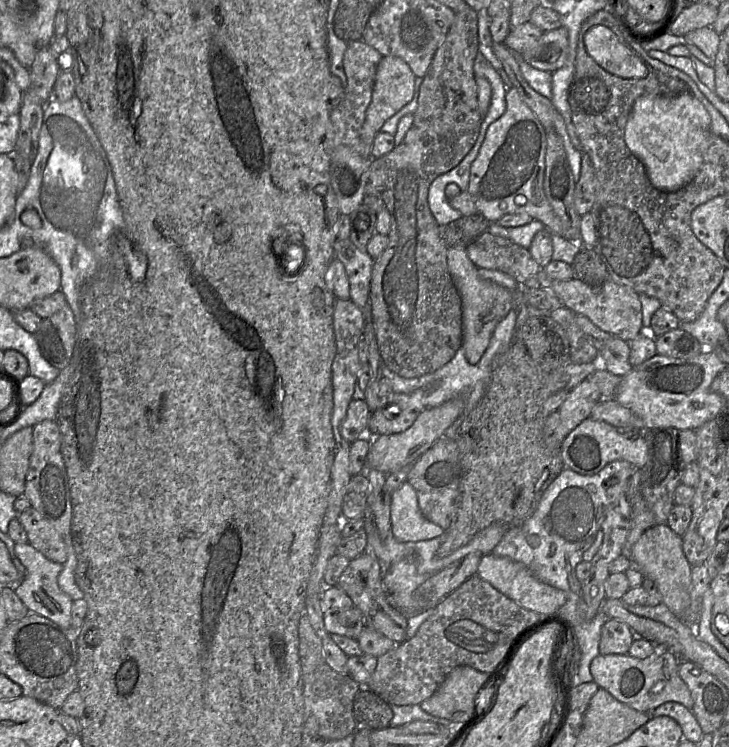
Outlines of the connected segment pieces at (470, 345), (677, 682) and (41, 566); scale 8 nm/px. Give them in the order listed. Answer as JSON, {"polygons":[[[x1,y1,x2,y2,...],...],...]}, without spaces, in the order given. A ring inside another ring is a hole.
{"polygons":[[[448,248,448,269,462,301,462,347,470,364,479,362,489,346,496,326,515,308,529,306,540,311,552,312,562,305,557,295,551,290,528,290,519,287,510,290,492,281,483,279,478,267,470,260,465,248]],[[659,647,651,656,639,659,629,654,599,654,591,664,593,681,618,701,642,712,651,712,661,704,675,701,690,710,693,698,687,684,678,674,681,659,670,649]],[[16,543,14,552,25,568,22,580,13,585,16,595,29,609,30,613,37,613,63,628,71,628,74,600,63,592,58,584,58,576,63,569,63,564,49,560,29,543]]]}

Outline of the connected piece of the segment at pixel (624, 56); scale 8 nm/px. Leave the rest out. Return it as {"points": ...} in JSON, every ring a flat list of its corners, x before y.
{"points":[[595,25,590,28,585,34,585,45,588,54,609,73,621,78,640,79,646,77,647,68,640,61,637,55,639,53,630,45,626,38,624,38,624,44,622,44,616,33,609,27]]}

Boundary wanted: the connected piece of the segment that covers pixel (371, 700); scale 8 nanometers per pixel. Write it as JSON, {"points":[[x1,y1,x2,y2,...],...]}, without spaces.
{"points":[[362,687,354,698,354,717,359,726,381,729,391,725,391,705,367,687]]}

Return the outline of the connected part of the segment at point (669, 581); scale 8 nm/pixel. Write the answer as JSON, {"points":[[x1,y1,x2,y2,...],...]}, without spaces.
{"points":[[657,524,639,537,632,547,631,565,637,565,644,577,651,579,662,596,662,602,684,624,693,628,702,612,702,599,691,600,692,565,683,552,682,536,666,524]]}

